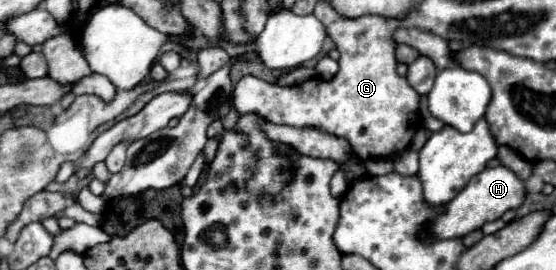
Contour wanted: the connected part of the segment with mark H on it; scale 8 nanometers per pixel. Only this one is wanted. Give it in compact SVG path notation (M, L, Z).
M499 165L493 169L485 169L479 175L475 175L469 185L457 193L455 199L451 199L445 205L445 213L439 215L439 219L431 221L429 235L433 239L453 239L453 237L465 237L467 233L483 227L487 221L499 219L505 211L521 207L525 201L525 185L523 179L513 173L511 169Z

